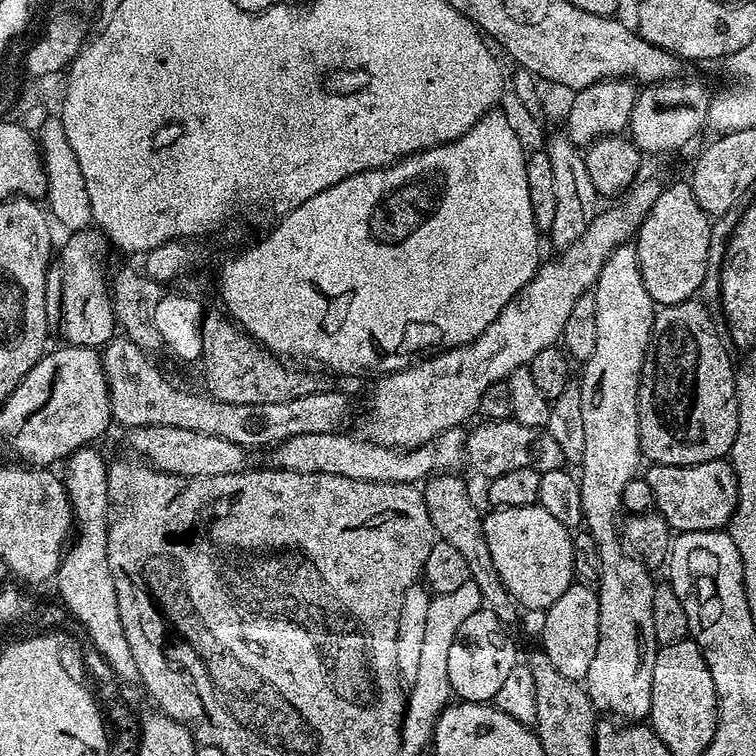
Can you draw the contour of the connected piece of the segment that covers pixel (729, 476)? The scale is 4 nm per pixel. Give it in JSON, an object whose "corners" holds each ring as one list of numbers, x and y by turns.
{"corners":[[727,459,686,466,652,464,643,478,650,484,654,508,673,533,715,532,731,524,738,502,738,478]]}

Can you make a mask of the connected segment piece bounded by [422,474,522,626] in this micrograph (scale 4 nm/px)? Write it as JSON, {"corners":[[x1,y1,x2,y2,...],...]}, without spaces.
{"corners":[[437,474,429,476,423,485,424,501,426,510,430,514,430,522,434,526,439,539,450,542,466,558,466,566,470,566,471,580,476,583,480,591,480,603,488,608,505,626,512,626,512,623,522,615,516,599,506,590,498,570,494,566,494,558,490,558,490,546,484,537,484,521,482,512,476,509,468,488,460,474]]}

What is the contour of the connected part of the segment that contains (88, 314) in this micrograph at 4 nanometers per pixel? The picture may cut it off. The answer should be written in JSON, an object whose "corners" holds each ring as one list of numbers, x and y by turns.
{"corners":[[93,226,83,228,80,232,73,232,67,237,64,249,59,249,58,263,62,270,62,318,59,327,64,328,64,336,69,345,77,348,103,349,109,340,117,335,118,325,114,306,110,295,110,276,104,273,104,259,108,256,110,241,99,228]]}

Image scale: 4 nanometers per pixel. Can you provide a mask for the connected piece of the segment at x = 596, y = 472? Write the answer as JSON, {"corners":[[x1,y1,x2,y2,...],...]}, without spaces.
{"corners":[[625,242,614,248,606,258,602,270,598,274,594,285,596,301,598,302,598,343,594,346,594,354,589,360,583,361,582,368,584,373,578,379,578,387,582,394,582,426,586,426,586,450,582,454,582,462,578,465,578,479,580,489,582,490,582,510,584,511,583,527,598,542,598,554,602,554,602,574,600,575,600,587,598,595,600,597,600,617,598,618,598,650,594,650,594,658,590,662,588,679,586,687,588,697,592,700,597,713,607,714,612,718,619,718,624,722,644,722,649,719,648,711,652,701,652,679,654,678,654,658,656,657,657,643,654,634,654,590,656,584,652,580,653,573,643,560,637,560,631,552,628,551,623,539,620,516,622,510,623,498,622,492,626,484,638,476,641,471,642,453,640,451,640,431,638,430,638,406,640,405,640,372,644,369,644,355,648,352,648,343,652,337,652,323,656,317,658,308,653,304,650,294,646,294,646,286,642,282,642,274,638,270,638,258,636,257,635,247,631,243]]}

